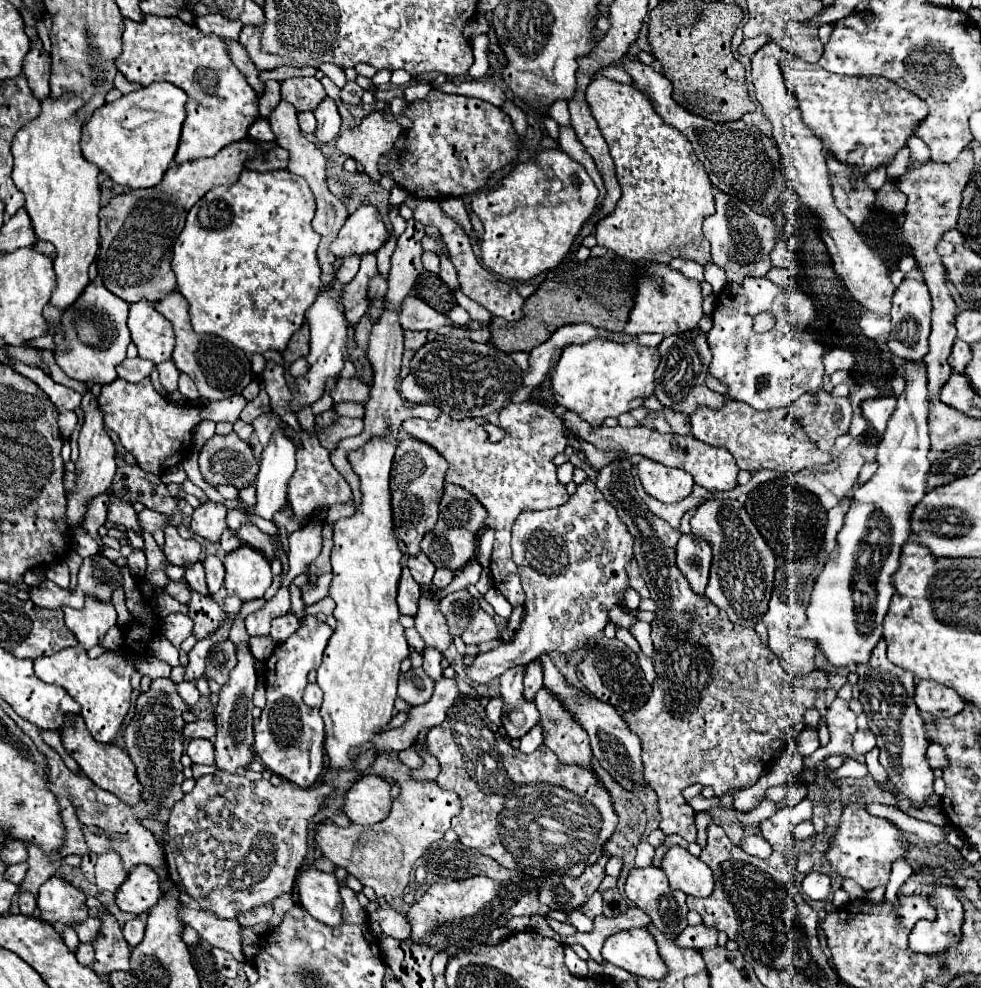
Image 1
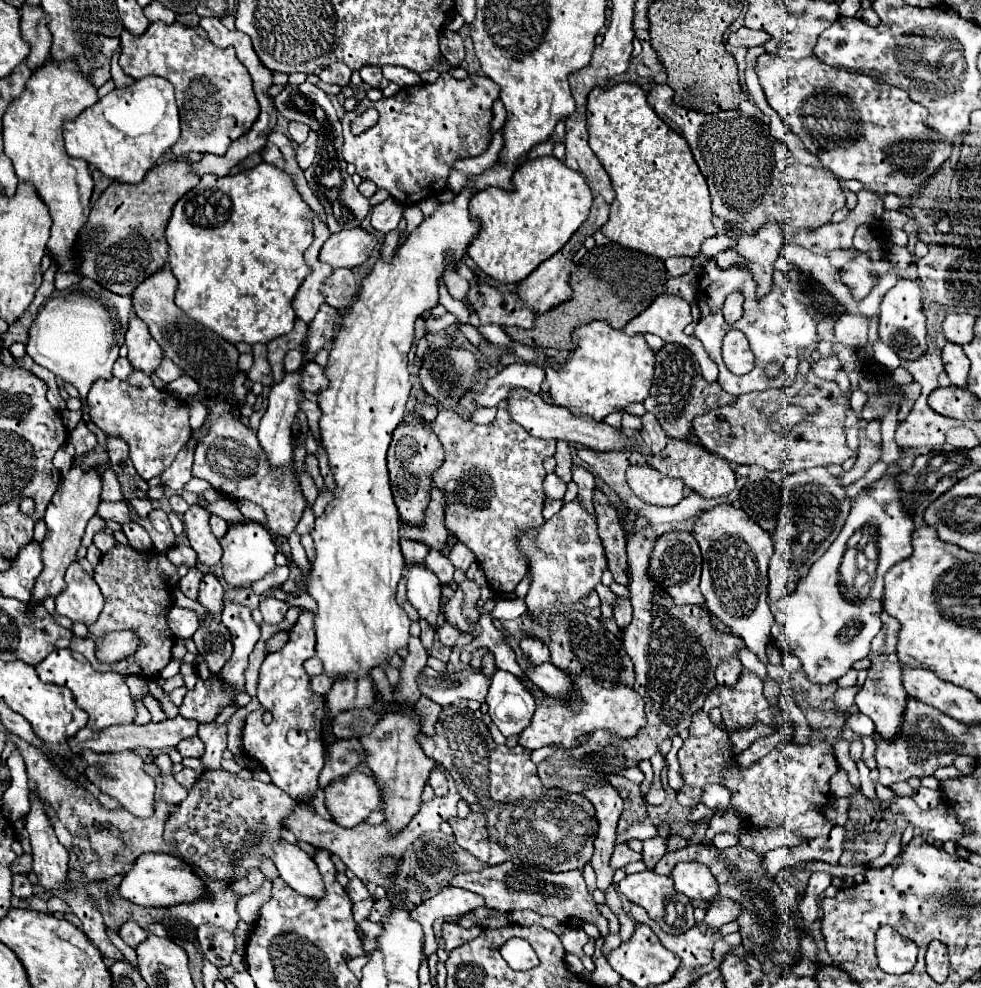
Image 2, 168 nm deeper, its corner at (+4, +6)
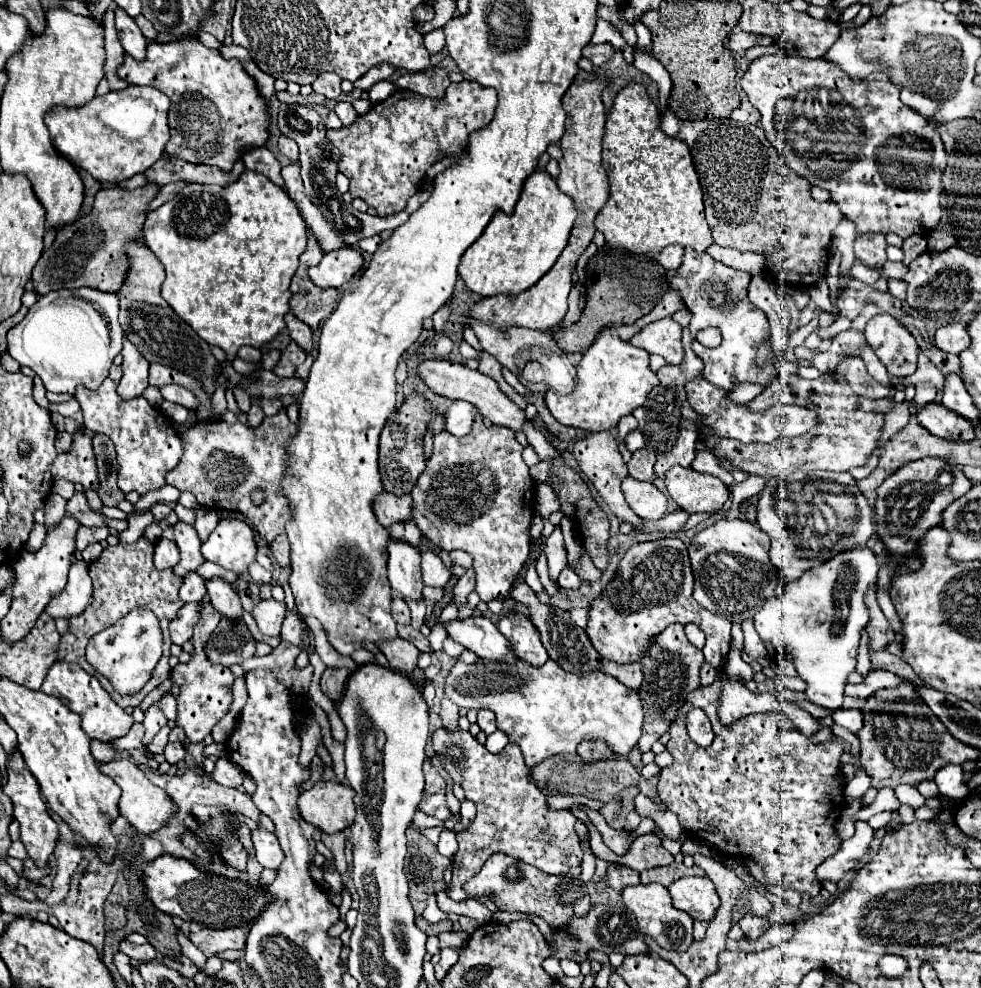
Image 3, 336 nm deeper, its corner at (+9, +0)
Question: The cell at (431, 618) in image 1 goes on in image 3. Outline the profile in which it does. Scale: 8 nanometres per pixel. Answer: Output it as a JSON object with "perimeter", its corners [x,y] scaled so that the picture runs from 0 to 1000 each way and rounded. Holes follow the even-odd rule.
{"perimeter":[[[396,545],[396,587],[408,605],[430,603],[432,589],[428,581],[428,559],[424,553]]]}

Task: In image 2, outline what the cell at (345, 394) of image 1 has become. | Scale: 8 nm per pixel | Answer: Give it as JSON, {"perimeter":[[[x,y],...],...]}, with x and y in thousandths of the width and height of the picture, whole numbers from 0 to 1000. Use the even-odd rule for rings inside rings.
{"perimeter":[[[313,366],[307,393],[311,397],[327,397],[329,393],[333,393],[333,389],[335,387],[333,387],[333,381],[331,381],[331,370],[325,370],[323,366]]]}

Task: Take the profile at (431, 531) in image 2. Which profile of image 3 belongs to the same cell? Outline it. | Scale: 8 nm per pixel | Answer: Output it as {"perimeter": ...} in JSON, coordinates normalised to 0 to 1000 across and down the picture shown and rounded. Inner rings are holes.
{"perimeter":[[[389,496],[389,500],[381,504],[381,520],[391,534],[398,534],[398,530],[402,528],[418,526],[420,524],[420,504],[418,500],[404,502],[404,500],[393,500],[393,496]]]}

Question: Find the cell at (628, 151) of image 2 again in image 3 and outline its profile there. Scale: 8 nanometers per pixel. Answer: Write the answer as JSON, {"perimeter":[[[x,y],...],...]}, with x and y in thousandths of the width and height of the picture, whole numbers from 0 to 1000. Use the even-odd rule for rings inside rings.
{"perimeter":[[[640,85],[630,93],[624,113],[618,119],[618,136],[614,144],[614,164],[622,186],[622,200],[608,219],[608,231],[616,237],[624,251],[636,251],[646,257],[671,257],[683,247],[703,249],[716,257],[728,243],[718,221],[718,204],[712,176],[701,148],[695,142],[679,138],[673,130],[673,113],[659,95],[654,85]]]}

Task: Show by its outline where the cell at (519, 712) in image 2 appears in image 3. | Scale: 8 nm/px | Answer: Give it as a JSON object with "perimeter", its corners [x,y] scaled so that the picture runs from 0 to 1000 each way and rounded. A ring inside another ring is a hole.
{"perimeter":[[[487,719],[487,731],[485,731],[487,735],[489,735],[489,739],[497,745],[497,743],[502,743],[502,741],[506,741],[506,731],[504,731],[504,721],[499,721],[499,719]]]}

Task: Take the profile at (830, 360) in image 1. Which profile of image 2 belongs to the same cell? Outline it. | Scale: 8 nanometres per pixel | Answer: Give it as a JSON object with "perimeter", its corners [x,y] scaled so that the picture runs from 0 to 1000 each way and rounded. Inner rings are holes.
{"perimeter":[[[861,316],[851,328],[849,346],[857,346],[867,352],[876,352],[884,348],[884,322]]]}

